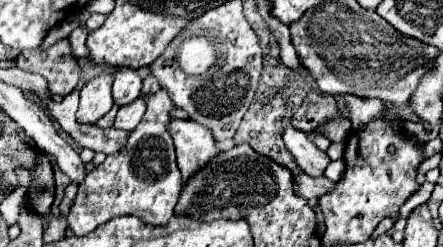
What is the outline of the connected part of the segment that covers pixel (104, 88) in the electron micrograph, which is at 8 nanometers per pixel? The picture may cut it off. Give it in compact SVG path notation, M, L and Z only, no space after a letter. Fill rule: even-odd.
M104 71L102 75L94 77L82 91L80 91L80 107L76 111L76 121L82 125L96 125L114 105L112 101L112 81L114 75Z

